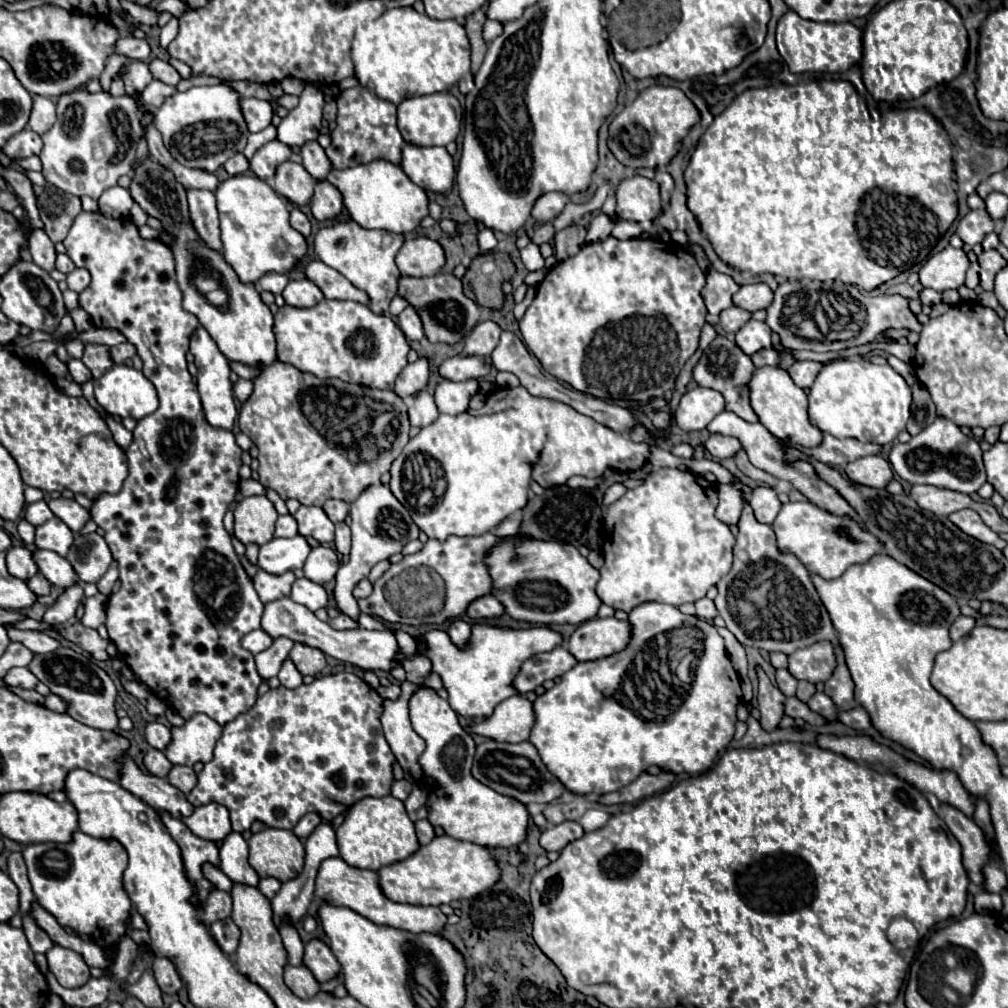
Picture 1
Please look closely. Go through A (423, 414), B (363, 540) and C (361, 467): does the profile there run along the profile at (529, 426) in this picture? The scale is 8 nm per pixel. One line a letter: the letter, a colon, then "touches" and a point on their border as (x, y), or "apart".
A: touches (429, 424)
B: touches (404, 506)
C: touches (399, 454)

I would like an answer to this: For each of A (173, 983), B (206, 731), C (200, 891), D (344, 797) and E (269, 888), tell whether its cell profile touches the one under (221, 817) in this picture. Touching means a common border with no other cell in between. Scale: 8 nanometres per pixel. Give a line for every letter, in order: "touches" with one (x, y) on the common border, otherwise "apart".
A: apart
B: apart
C: touches (196, 834)
D: touches (223, 806)
E: apart

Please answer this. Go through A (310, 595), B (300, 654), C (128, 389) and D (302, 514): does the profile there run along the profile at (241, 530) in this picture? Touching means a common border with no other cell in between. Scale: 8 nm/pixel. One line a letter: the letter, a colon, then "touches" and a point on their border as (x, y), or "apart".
A: apart
B: apart
C: apart
D: apart

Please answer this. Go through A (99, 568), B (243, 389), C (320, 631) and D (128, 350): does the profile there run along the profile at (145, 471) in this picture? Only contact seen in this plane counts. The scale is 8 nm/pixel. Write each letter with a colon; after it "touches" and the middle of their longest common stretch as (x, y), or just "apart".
A: touches (108, 547)
B: apart
C: touches (261, 615)
D: touches (133, 344)

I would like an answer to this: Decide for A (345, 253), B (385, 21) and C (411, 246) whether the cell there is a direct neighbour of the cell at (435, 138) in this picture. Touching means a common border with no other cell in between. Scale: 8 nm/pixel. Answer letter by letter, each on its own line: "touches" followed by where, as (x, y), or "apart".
A: apart
B: touches (422, 94)
C: apart

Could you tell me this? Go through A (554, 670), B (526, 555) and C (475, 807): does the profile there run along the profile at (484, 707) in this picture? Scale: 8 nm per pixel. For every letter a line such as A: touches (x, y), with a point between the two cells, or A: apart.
A: touches (526, 660)
B: touches (540, 625)
C: touches (429, 660)

